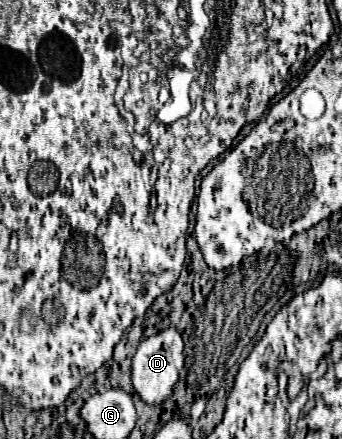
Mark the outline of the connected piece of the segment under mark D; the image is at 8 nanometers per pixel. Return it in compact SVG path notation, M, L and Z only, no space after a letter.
M166 328L156 336L140 342L136 354L132 356L132 384L138 396L146 404L160 404L172 396L174 384L178 382L178 370L184 366L184 342L176 328Z

